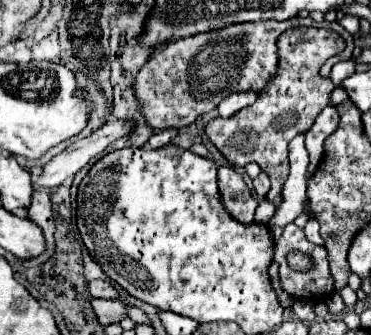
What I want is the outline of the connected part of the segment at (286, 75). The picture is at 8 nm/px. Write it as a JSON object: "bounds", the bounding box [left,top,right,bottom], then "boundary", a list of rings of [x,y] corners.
{"bounds":[206,28,346,206],"boundary":[[[326,28],[286,30],[278,38],[278,76],[264,92],[258,94],[254,106],[240,110],[230,118],[216,118],[206,124],[208,140],[232,166],[256,162],[262,170],[268,172],[272,188],[266,194],[266,200],[274,202],[276,206],[282,204],[282,186],[288,178],[288,142],[314,124],[316,116],[330,102],[330,92],[334,90],[334,84],[330,80],[324,80],[318,70],[330,56],[342,52],[344,46],[346,42],[342,36]]]}

